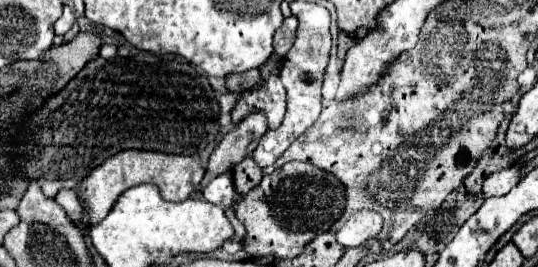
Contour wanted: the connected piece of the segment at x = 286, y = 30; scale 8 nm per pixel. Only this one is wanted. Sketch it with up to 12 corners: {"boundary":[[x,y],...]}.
{"boundary":[[294,16],[274,34],[274,52],[284,56],[296,40],[298,20]]}

